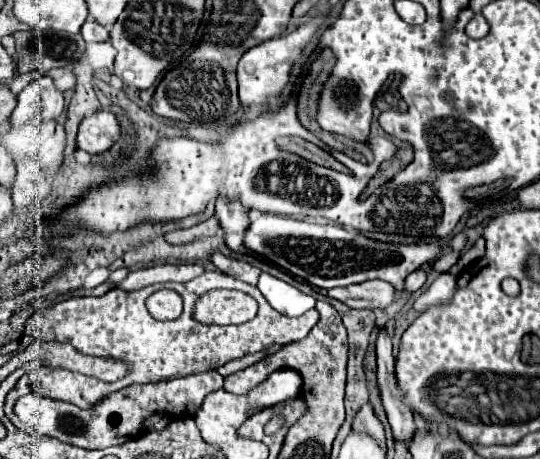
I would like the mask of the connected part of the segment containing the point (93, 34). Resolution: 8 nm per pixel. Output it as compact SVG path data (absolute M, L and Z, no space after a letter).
M89 18L81 28L81 36L85 38L85 42L105 42L109 40L109 30Z

